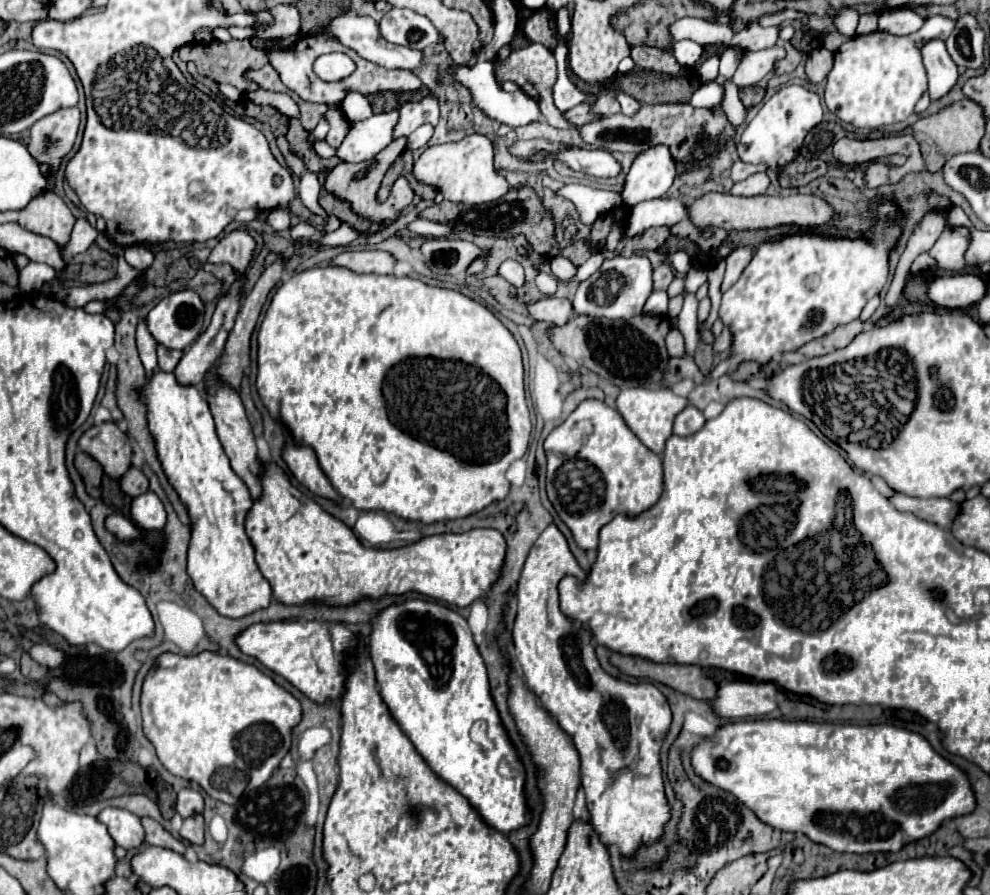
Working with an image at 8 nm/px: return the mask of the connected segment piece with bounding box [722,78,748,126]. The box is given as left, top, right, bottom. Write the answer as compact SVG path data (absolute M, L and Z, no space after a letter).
M728 78L728 80L724 82L724 88L726 88L726 98L724 98L722 110L726 112L728 120L730 120L734 126L740 126L740 124L746 120L748 110L744 108L744 104L742 104L740 98L738 98L738 86L732 82L732 78Z

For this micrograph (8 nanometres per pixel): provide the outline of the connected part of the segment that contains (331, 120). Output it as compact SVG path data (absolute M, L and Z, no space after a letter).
M330 106L328 112L324 114L324 118L326 118L328 124L330 124L330 132L328 132L328 136L326 136L326 142L328 142L330 146L338 148L338 146L342 144L346 132L350 130L350 124L348 124L348 120L344 118L340 106Z

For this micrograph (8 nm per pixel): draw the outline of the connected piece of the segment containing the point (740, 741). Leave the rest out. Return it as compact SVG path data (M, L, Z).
M740 720L720 726L690 750L694 774L720 790L736 796L764 824L802 832L812 842L836 852L898 852L902 846L932 834L944 820L974 808L966 774L932 750L916 732L890 726L856 726L788 720Z

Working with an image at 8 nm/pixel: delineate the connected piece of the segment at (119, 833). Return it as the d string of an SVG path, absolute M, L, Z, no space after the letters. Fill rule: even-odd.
M104 808L98 816L98 822L106 824L112 840L122 848L138 848L144 842L144 832L140 818L124 808Z

